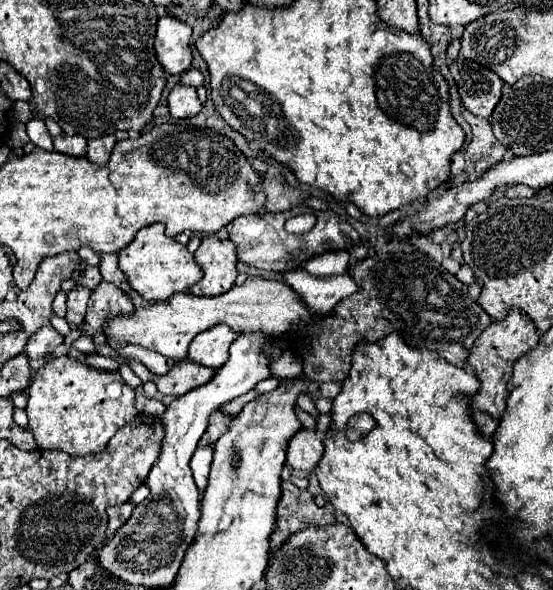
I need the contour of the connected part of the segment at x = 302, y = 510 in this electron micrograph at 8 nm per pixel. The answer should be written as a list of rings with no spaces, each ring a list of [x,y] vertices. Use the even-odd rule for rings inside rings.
[[[282,482],[282,496],[276,506],[276,528],[270,536],[272,552],[276,552],[290,534],[308,524],[334,524],[334,510],[318,508],[308,490],[296,488],[292,482]]]

